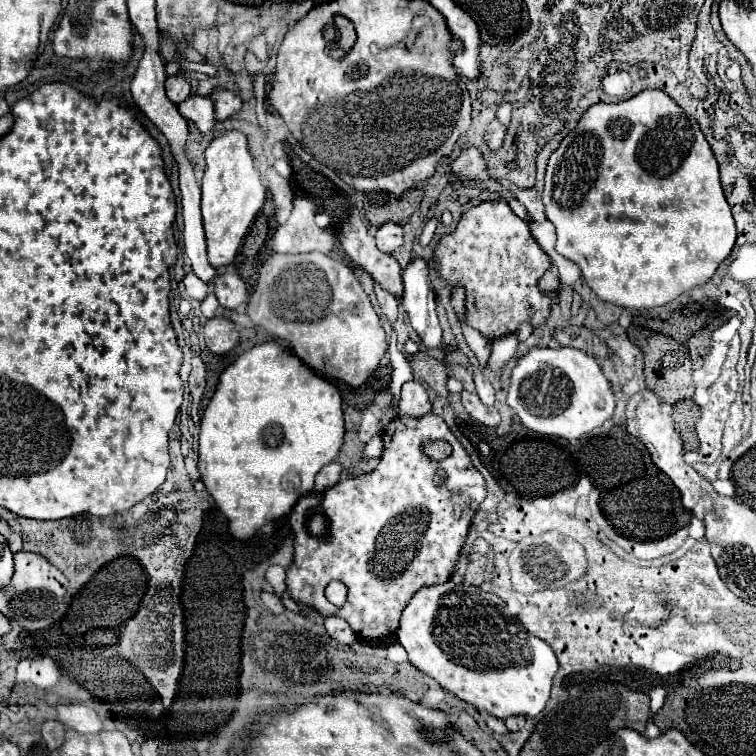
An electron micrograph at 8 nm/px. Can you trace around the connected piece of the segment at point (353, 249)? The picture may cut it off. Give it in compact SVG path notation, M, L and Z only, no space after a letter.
M352 209L348 221L342 225L338 233L338 239L346 255L356 265L368 271L374 277L374 281L378 281L386 291L390 291L396 297L402 297L404 287L402 287L402 269L398 261L376 247L374 237L370 235L370 227L362 219L358 209Z

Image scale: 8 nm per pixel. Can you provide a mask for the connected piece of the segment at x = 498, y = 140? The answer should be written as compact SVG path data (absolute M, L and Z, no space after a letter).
M496 119L488 125L484 139L486 139L486 143L488 143L488 149L490 149L490 151L498 151L498 149L502 147L504 133L506 133L506 129L504 129Z

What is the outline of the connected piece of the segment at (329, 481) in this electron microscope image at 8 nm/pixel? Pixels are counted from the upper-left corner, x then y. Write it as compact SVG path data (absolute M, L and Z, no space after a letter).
M332 461L332 463L324 465L324 469L320 469L320 473L316 475L314 489L324 491L324 489L336 485L340 481L340 475L342 475L342 465L338 461Z

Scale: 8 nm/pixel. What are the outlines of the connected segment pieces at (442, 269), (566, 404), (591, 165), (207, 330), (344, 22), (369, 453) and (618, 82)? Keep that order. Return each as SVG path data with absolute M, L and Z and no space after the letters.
M486 201L468 209L456 231L444 235L432 255L438 277L454 287L464 287L464 323L480 331L488 341L514 335L522 323L538 329L550 317L554 297L542 293L538 281L552 265L550 257L538 247L528 225L508 207L506 201Z
M532 347L512 371L506 403L530 431L574 441L612 417L614 391L592 355L574 347Z
M658 89L642 91L622 103L592 105L582 115L576 129L550 155L548 167L546 167L546 185L542 191L542 201L546 207L546 217L556 227L556 251L580 267L582 279L598 295L598 299L602 299L606 303L614 303L618 307L630 307L630 309L660 307L660 305L674 301L684 291L704 285L714 275L718 265L730 255L734 241L736 241L734 219L732 219L730 207L726 203L726 197L722 193L722 185L720 185L720 177L718 177L718 163L710 151L708 141L704 139L698 123L692 117L688 117L666 93L662 93Z
M212 317L208 319L208 323L204 325L204 339L206 339L206 347L216 353L228 353L232 347L238 345L240 335L236 325L226 319L226 317Z
M336 15L336 17L334 17L334 27L336 27L336 31L338 31L336 43L338 43L342 49L348 51L348 49L354 45L354 41L356 41L356 31L354 31L352 23L350 23L346 17Z
M376 435L366 443L364 457L380 457L380 455L382 455L382 439L380 439L380 435Z
M618 71L614 75L606 75L602 79L602 87L604 87L604 91L608 95L622 97L622 95L626 95L632 89L632 79L630 79L630 75L626 71Z

